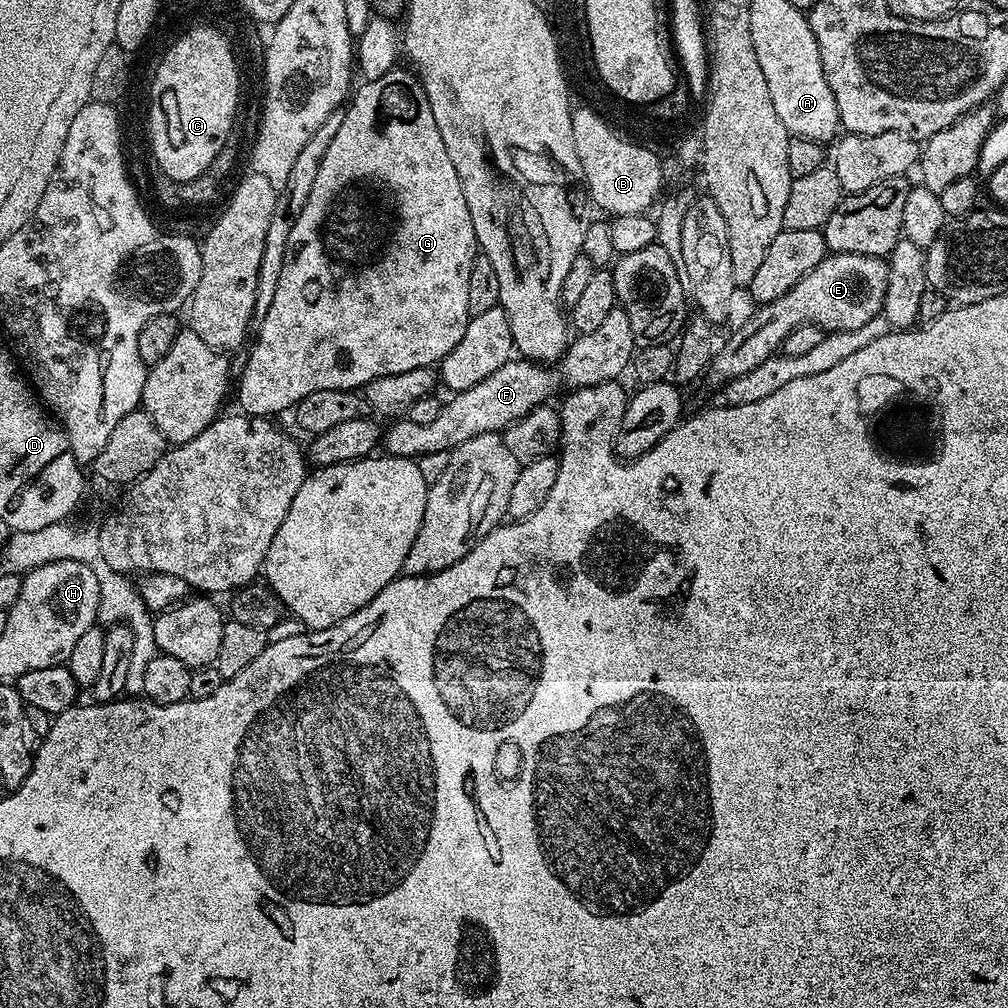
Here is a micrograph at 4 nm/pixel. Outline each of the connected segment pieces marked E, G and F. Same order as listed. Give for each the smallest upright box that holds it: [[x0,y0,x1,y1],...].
[[710,252,888,386],[236,66,478,418],[381,358,556,459]]

